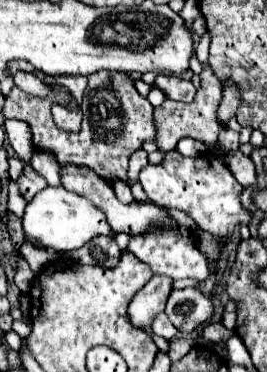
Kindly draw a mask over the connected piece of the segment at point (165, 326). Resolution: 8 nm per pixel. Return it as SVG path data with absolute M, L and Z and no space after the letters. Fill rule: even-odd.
M159 313L153 321L153 333L159 335L159 337L165 337L167 341L171 341L177 335L177 329L175 329L175 325L171 325L171 321L167 319L165 313Z

